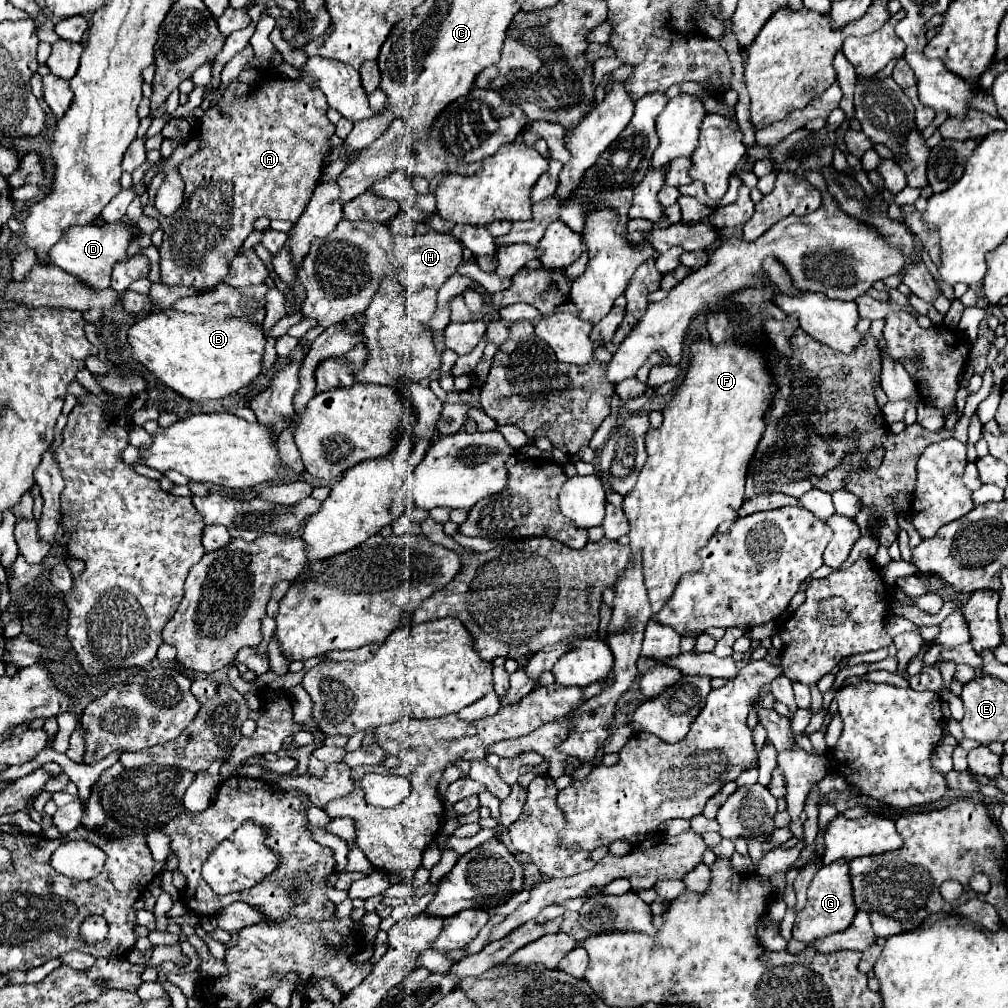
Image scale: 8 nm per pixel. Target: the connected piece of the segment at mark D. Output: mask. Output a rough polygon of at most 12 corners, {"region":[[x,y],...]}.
{"region":[[126,217],[70,227],[52,263],[94,291],[110,287],[134,229]]}

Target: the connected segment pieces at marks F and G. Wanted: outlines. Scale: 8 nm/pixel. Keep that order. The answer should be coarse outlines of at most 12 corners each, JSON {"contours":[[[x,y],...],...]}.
{"contours":[[[754,349],[692,365],[622,505],[654,615],[722,521],[774,393]],[[846,861],[808,885],[792,937],[810,943],[854,919]]]}

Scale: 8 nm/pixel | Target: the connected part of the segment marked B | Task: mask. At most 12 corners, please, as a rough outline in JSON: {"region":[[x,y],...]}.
{"region":[[158,311],[132,357],[186,399],[262,371],[266,335],[240,317]]}

